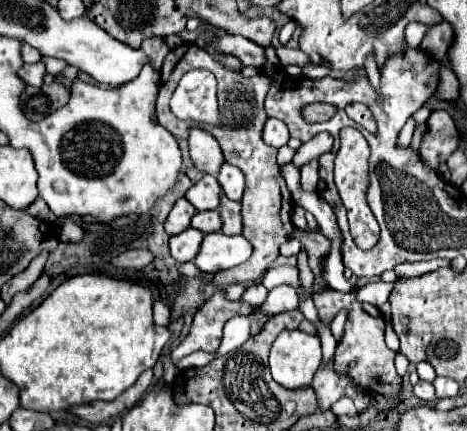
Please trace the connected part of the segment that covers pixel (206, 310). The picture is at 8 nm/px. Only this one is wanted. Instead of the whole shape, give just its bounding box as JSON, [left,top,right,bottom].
[172,289,254,361]

